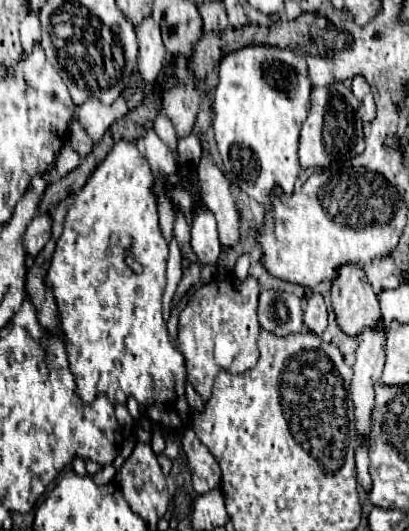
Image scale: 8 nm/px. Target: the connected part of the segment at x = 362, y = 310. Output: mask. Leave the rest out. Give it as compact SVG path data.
M359 266L339 268L339 278L333 282L331 304L337 324L347 336L357 336L379 326L381 314L377 294Z

